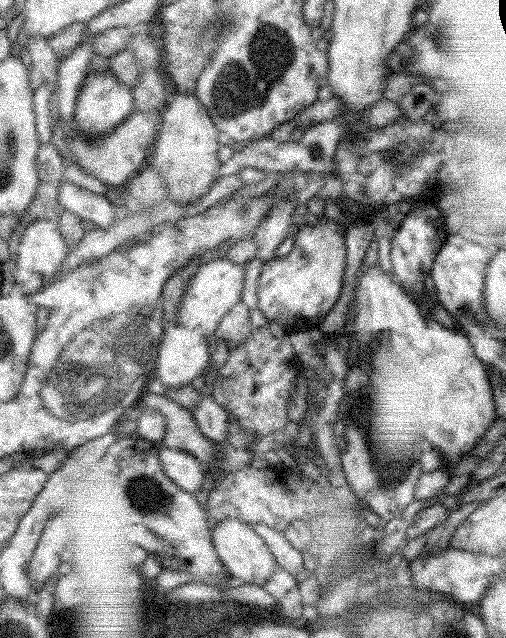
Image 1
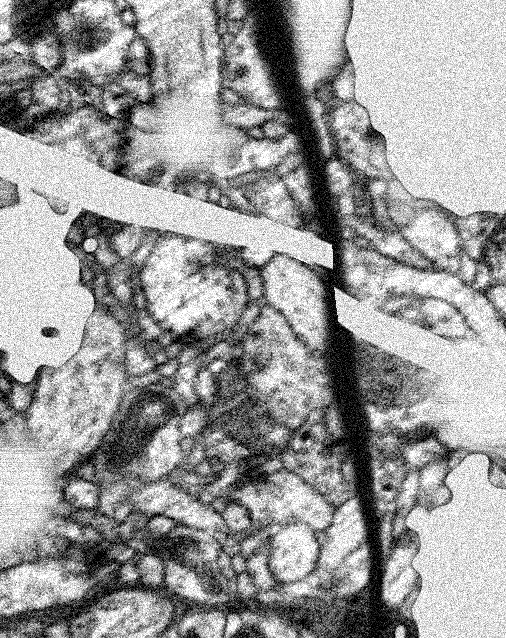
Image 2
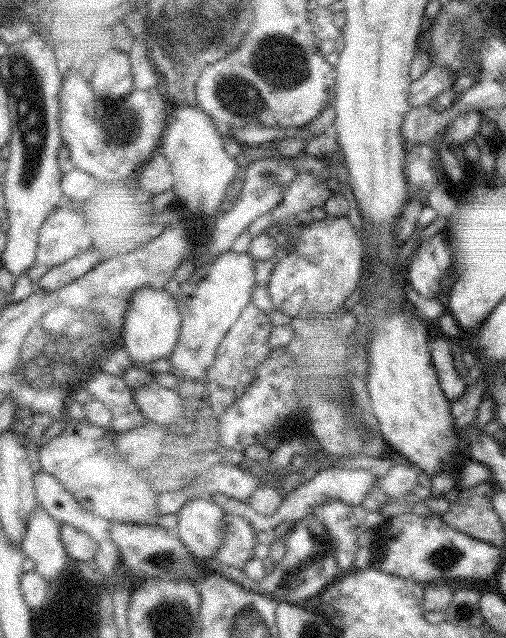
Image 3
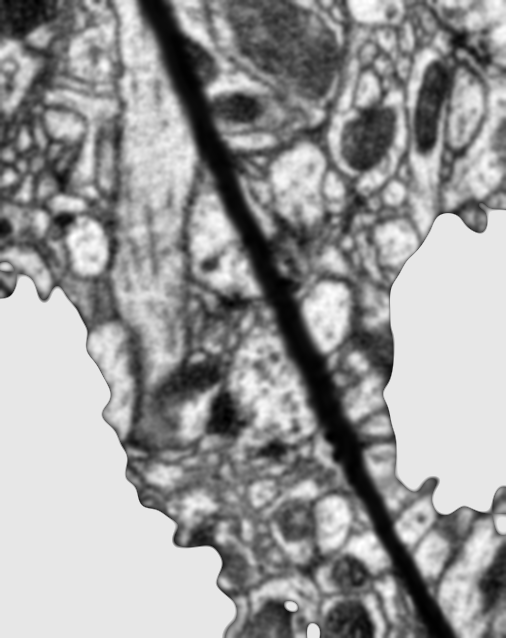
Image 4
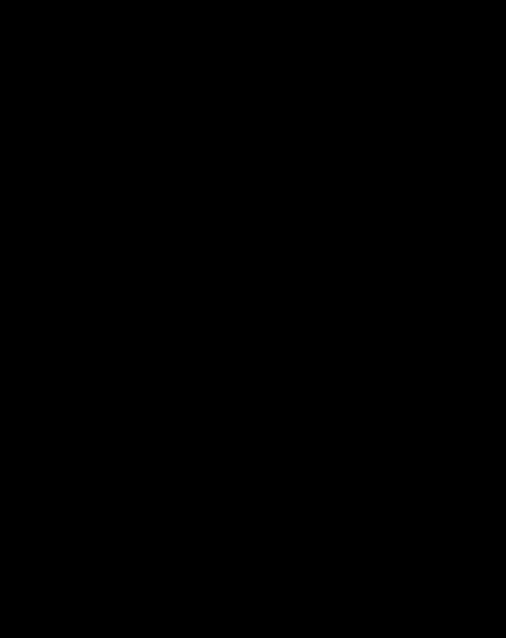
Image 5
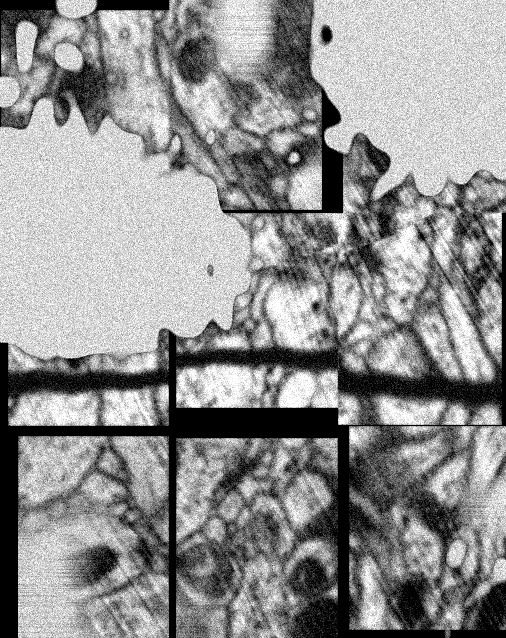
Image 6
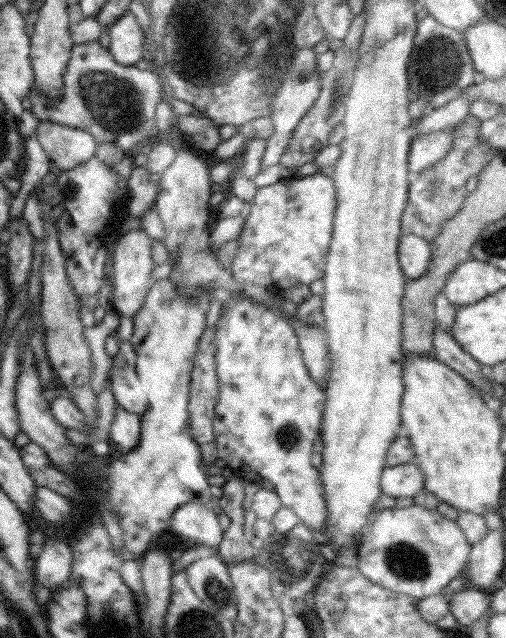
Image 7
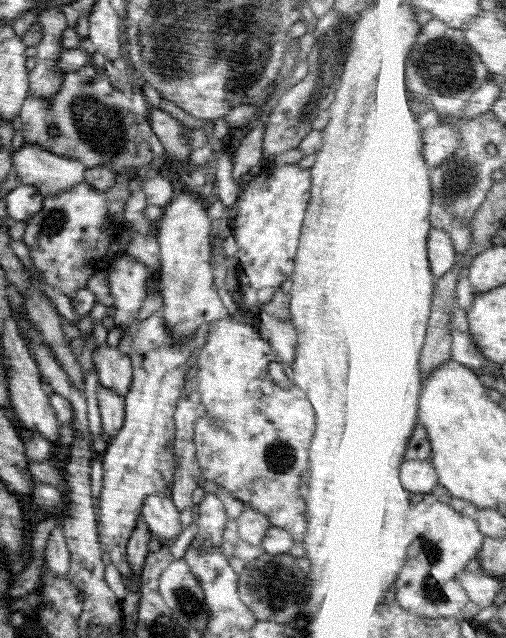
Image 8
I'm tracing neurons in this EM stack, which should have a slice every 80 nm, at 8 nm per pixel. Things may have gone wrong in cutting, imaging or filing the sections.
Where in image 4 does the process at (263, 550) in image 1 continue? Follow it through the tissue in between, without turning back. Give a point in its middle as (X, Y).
(333, 519)

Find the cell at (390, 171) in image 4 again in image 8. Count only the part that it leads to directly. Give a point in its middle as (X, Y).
(87, 121)

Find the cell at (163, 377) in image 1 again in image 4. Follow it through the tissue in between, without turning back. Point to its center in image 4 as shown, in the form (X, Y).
(326, 318)

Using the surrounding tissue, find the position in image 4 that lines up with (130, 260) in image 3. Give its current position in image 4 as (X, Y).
(349, 264)

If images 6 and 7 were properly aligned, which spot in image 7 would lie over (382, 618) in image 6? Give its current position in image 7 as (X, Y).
(142, 637)

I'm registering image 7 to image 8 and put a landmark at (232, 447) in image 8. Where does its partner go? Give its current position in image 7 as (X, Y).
(249, 432)

